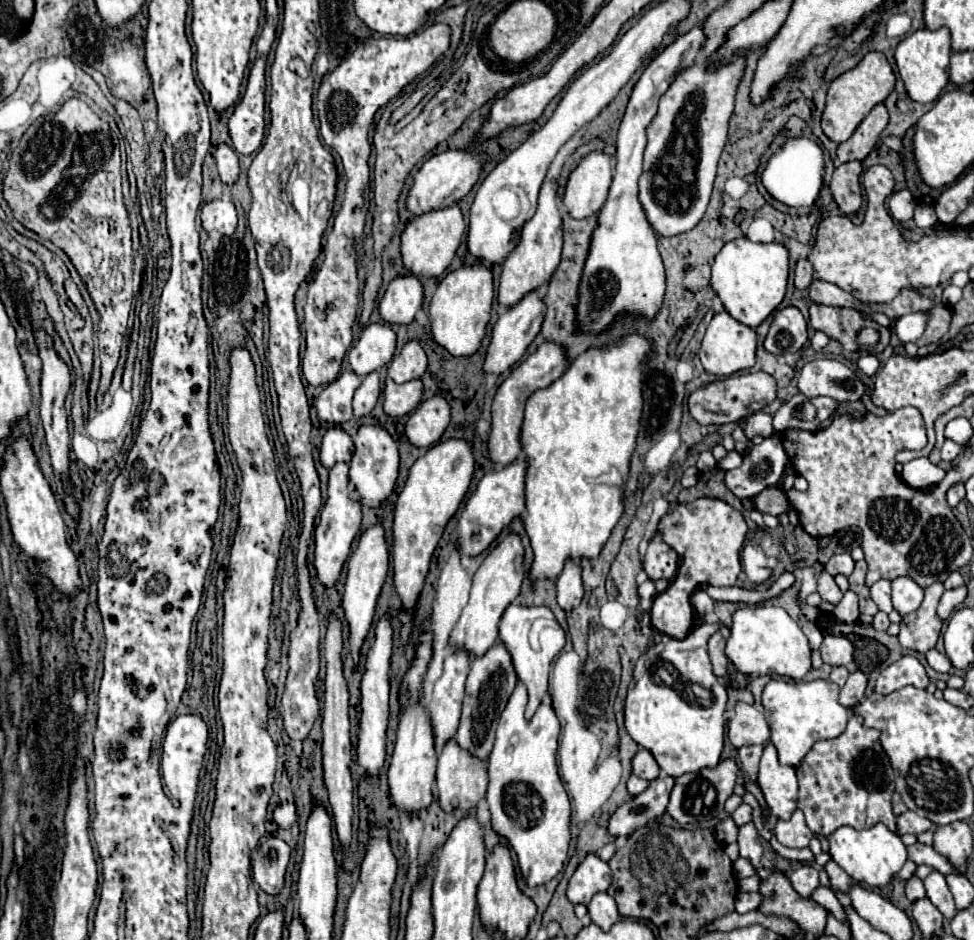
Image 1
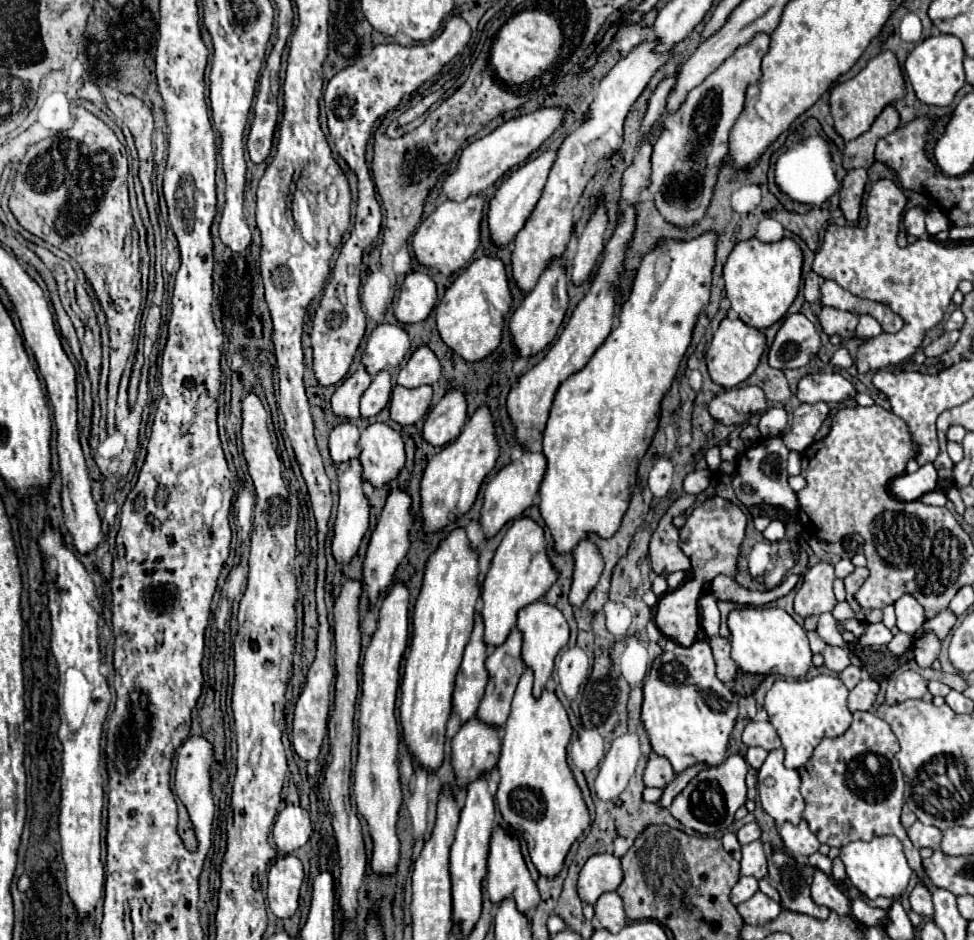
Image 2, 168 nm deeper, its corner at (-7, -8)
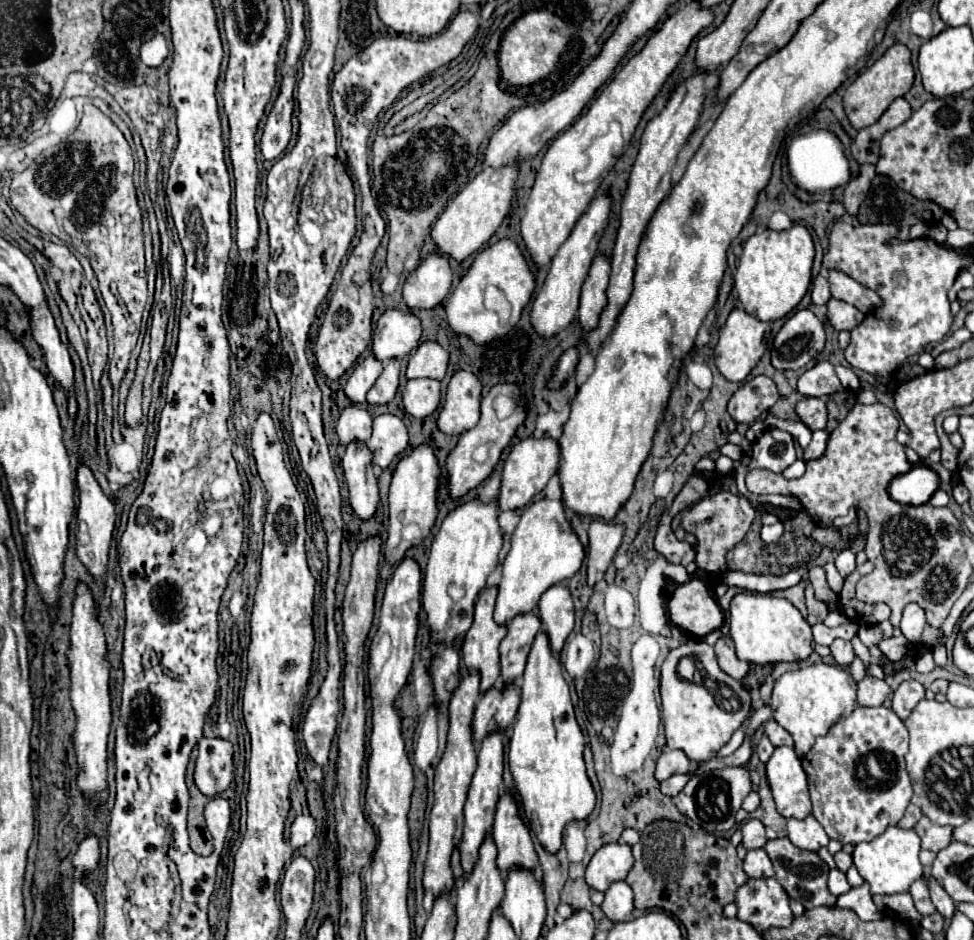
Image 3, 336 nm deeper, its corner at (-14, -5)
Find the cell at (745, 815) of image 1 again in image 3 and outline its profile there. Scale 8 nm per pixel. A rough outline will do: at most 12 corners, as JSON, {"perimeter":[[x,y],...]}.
{"perimeter":[[747,820],[741,826],[743,846],[763,848],[765,826],[761,820]]}

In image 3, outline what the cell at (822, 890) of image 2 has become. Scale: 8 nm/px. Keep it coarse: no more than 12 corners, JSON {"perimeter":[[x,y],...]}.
{"perimeter":[[829,872],[829,892],[833,896],[851,890],[845,874]]}

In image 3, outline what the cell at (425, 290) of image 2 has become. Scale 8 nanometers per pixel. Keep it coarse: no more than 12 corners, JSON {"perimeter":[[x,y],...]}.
{"perimeter":[[431,254],[405,280],[407,308],[431,310],[451,290],[447,258]]}

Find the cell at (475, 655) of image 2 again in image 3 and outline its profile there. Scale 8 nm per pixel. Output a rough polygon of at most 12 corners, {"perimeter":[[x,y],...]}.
{"perimeter":[[497,588],[475,602],[475,620],[463,644],[463,674],[479,674],[481,694],[499,680],[495,624]]}

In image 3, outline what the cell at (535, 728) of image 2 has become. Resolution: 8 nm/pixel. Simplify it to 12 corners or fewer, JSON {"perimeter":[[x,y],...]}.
{"perimeter":[[533,642],[509,770],[549,854],[597,796],[569,686]]}

